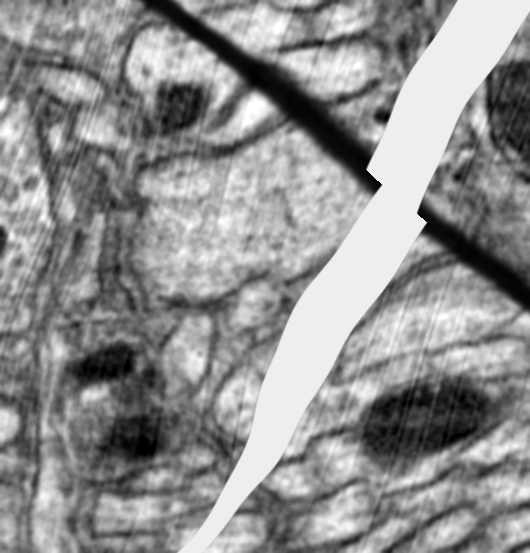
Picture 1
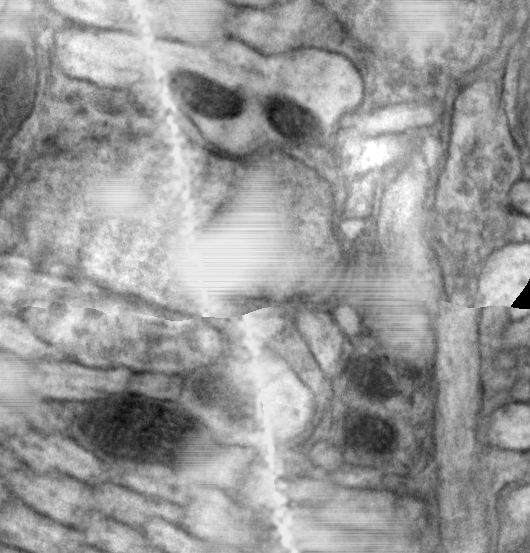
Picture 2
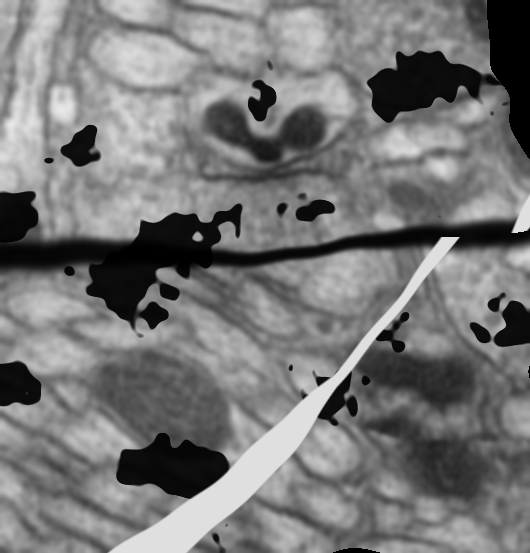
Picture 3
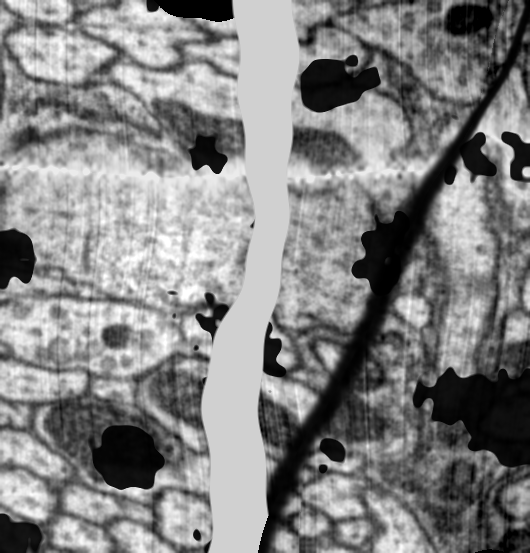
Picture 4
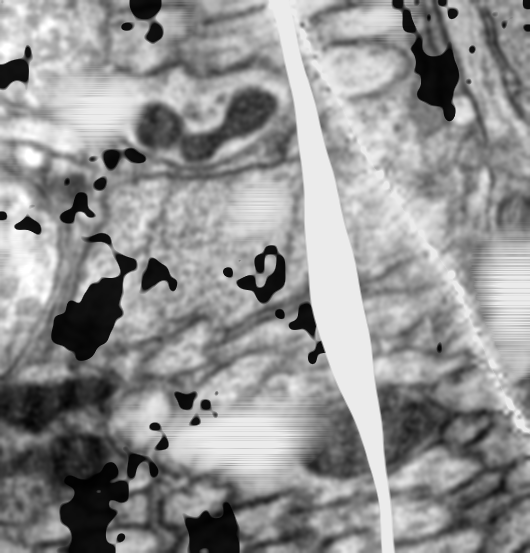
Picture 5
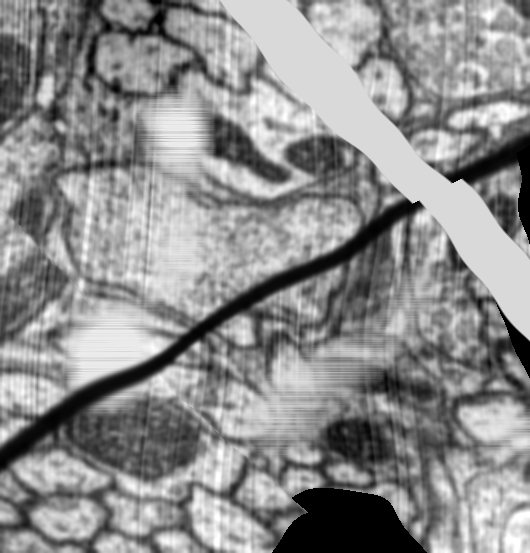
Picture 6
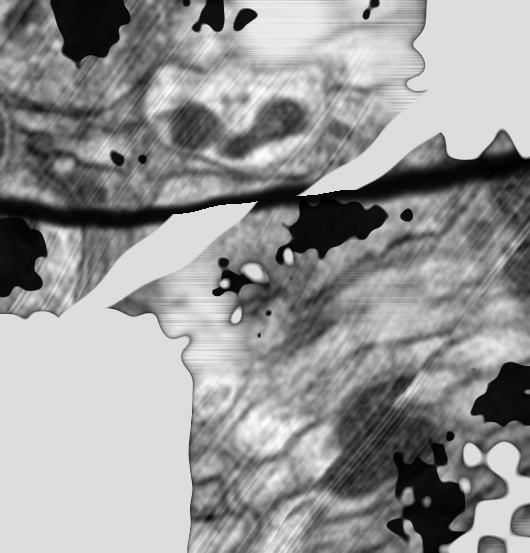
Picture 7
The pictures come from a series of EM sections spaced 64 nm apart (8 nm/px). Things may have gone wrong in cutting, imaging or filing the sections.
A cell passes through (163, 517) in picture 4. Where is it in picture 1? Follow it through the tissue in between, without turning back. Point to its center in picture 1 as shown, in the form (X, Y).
(339, 518)

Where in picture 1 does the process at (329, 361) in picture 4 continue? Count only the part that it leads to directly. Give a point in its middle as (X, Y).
(185, 359)

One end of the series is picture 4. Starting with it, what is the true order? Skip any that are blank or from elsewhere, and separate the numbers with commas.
4, 2, 1, 6, 7, 3, 5

